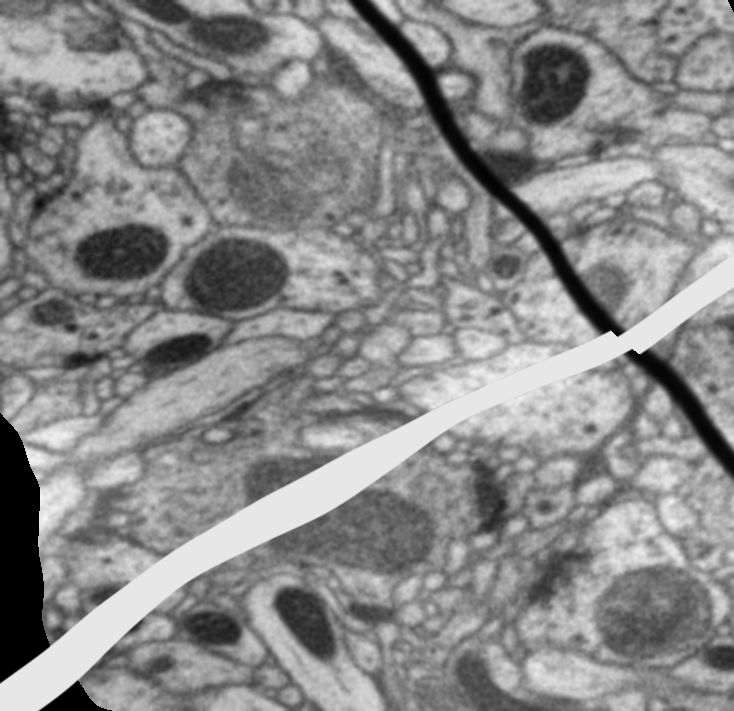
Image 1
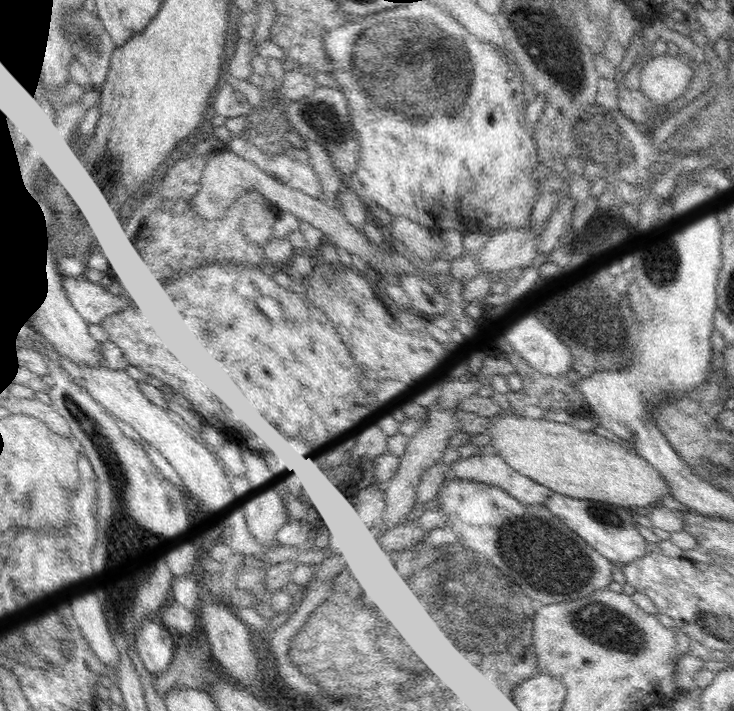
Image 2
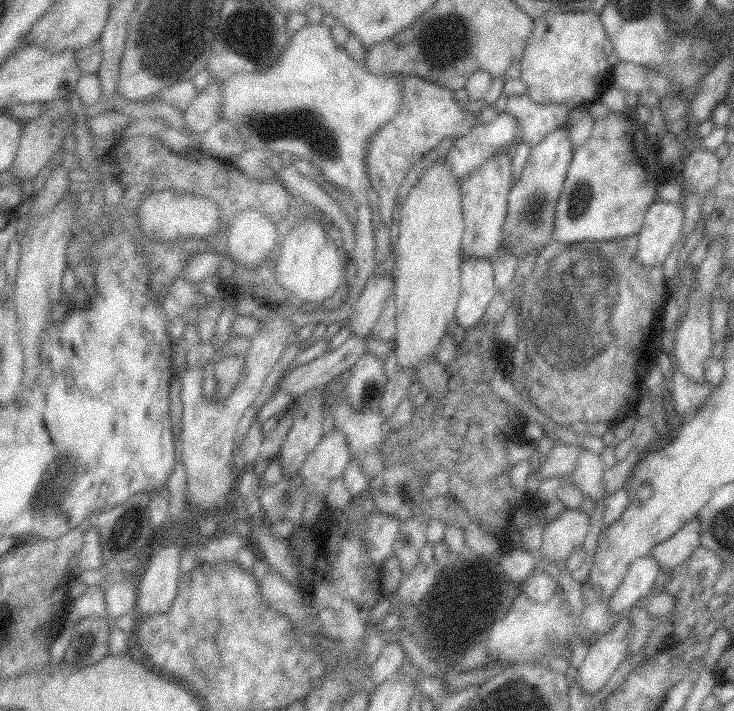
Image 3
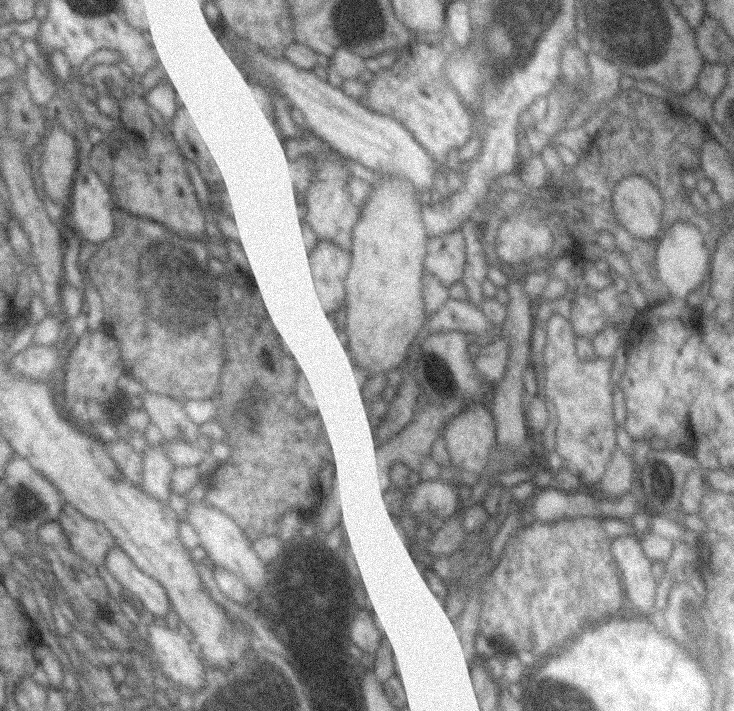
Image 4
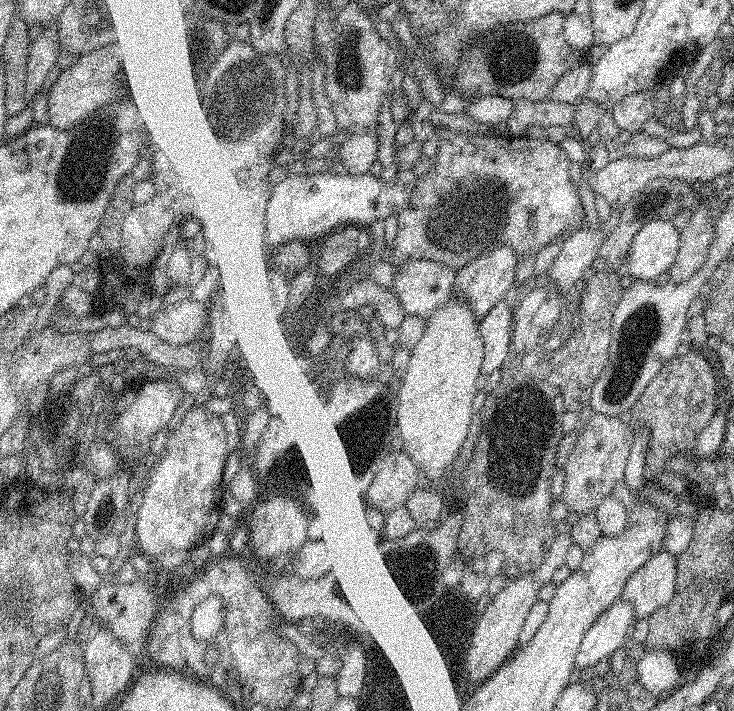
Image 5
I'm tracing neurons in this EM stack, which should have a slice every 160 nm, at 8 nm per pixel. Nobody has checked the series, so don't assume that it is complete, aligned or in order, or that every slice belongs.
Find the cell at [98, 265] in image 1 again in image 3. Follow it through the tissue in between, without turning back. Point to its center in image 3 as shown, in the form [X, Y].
[607, 192]

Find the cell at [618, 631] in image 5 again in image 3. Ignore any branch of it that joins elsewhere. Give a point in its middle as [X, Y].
[637, 583]

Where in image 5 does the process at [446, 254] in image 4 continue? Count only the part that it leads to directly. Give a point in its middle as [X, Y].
[424, 287]

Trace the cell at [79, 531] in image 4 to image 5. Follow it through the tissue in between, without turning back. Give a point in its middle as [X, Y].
[652, 588]

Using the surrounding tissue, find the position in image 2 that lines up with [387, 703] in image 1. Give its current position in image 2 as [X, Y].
[664, 166]

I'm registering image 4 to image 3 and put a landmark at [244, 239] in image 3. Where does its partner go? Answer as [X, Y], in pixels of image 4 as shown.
[582, 209]

